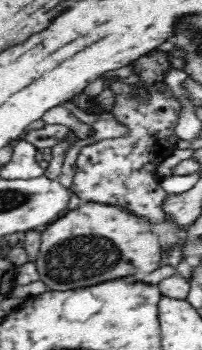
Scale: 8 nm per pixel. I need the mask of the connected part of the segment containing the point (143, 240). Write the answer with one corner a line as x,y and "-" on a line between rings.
86,202
77,208
69,210
56,221
46,226
41,232
41,244
37,251
36,265
40,281
44,282
47,290
69,291
86,288
110,279
126,278
127,276
146,276
160,267
161,249
158,238
146,228
147,221
141,221
135,215
130,215
121,207
104,203

